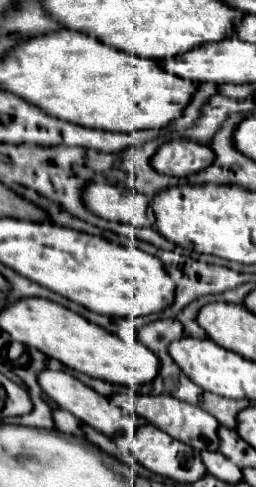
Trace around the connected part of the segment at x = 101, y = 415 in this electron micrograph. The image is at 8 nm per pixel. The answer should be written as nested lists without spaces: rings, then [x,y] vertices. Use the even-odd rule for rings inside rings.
[[[43,370],[43,372],[39,374],[39,384],[41,384],[41,388],[49,394],[49,398],[59,404],[59,408],[71,412],[73,416],[77,416],[79,420],[83,420],[83,422],[89,424],[91,428],[103,432],[105,436],[111,436],[111,438],[113,438],[113,436],[125,434],[125,432],[131,432],[131,434],[133,434],[133,432],[143,424],[143,420],[131,420],[131,418],[127,418],[117,406],[113,406],[113,404],[109,402],[109,398],[97,394],[93,388],[85,386],[81,380],[73,378],[73,376],[67,374],[67,372]]]

